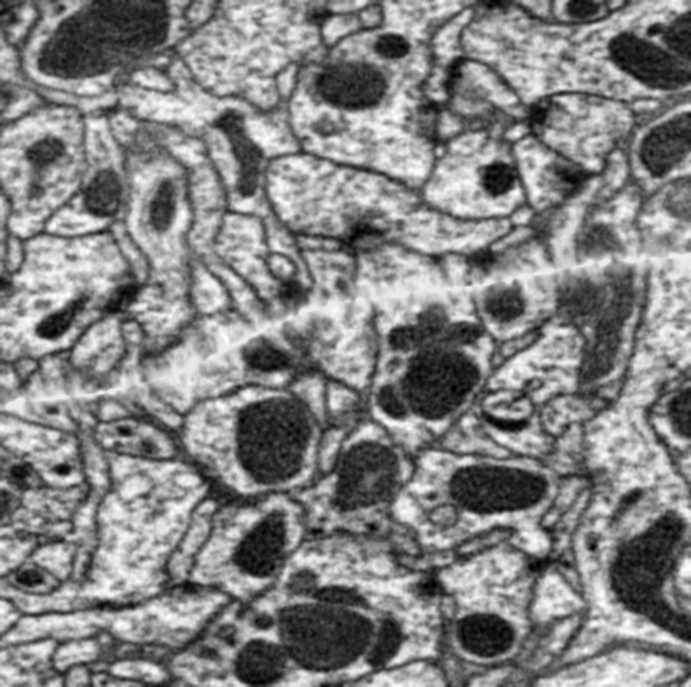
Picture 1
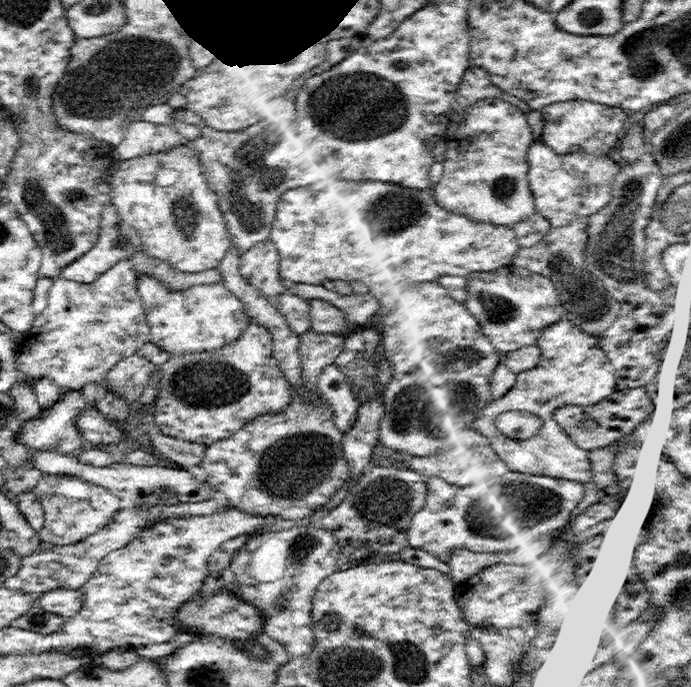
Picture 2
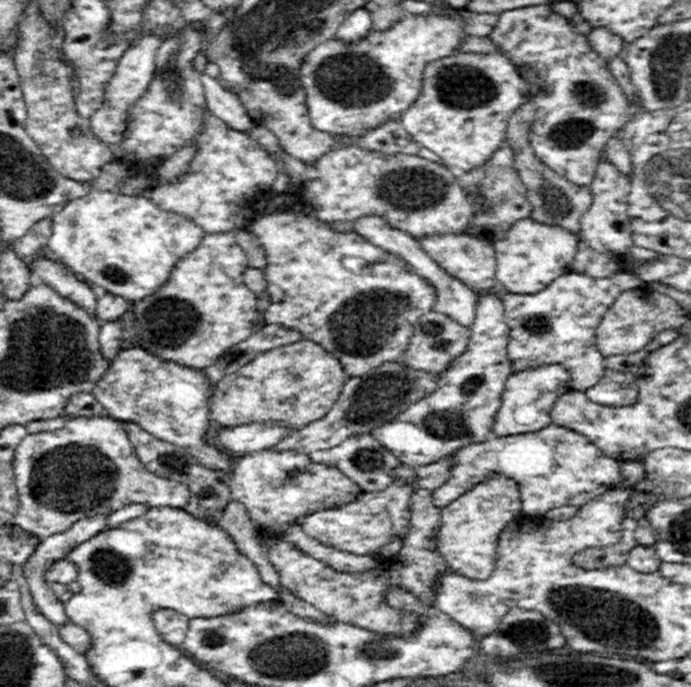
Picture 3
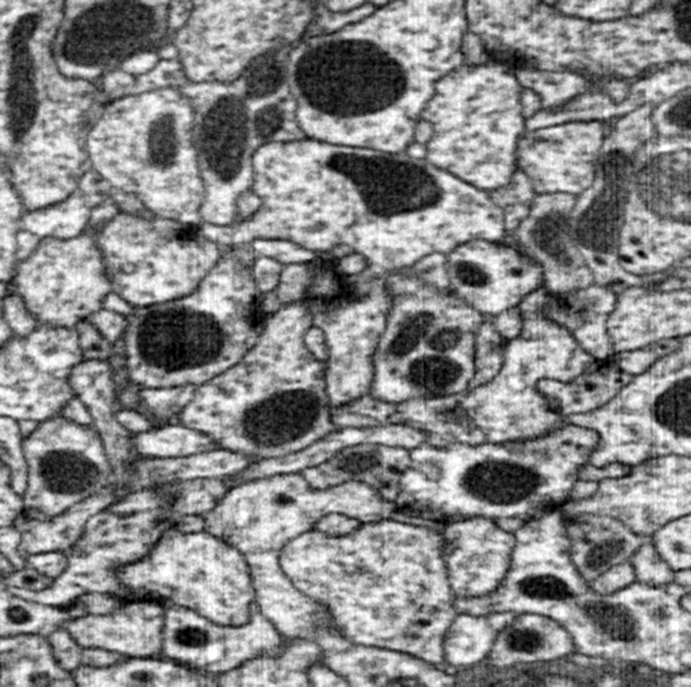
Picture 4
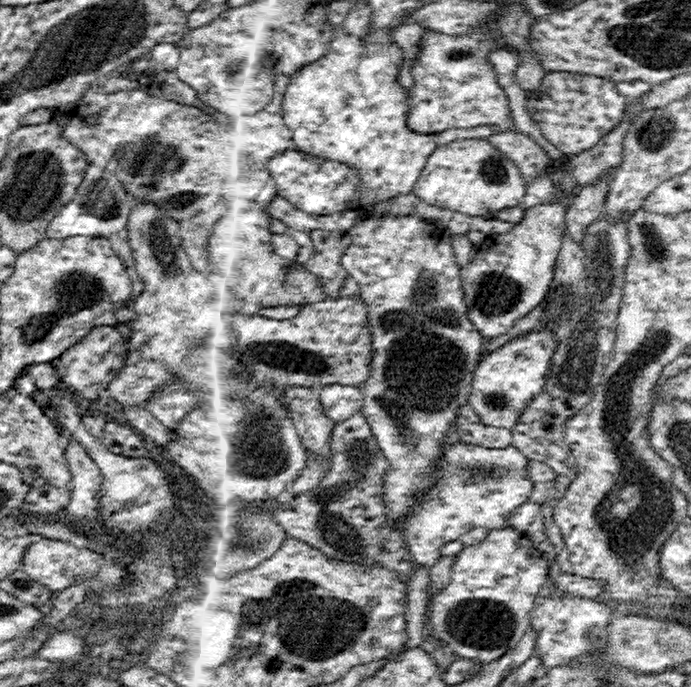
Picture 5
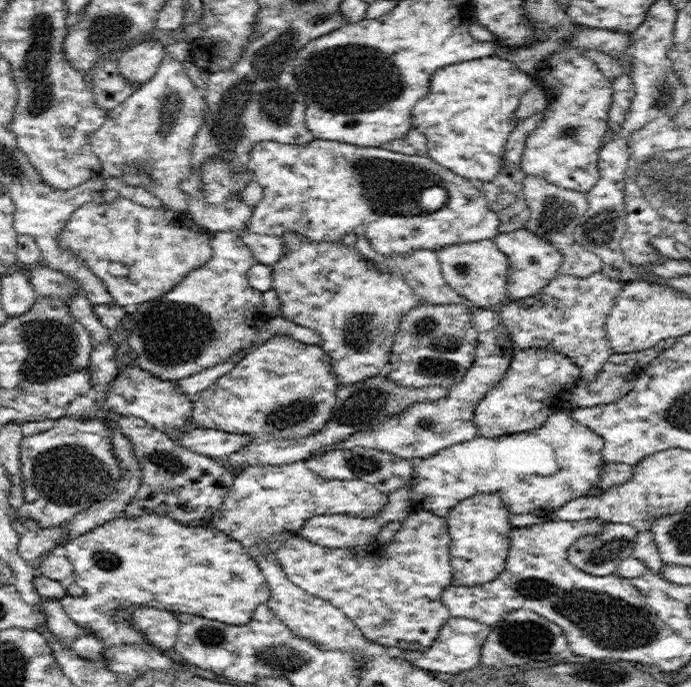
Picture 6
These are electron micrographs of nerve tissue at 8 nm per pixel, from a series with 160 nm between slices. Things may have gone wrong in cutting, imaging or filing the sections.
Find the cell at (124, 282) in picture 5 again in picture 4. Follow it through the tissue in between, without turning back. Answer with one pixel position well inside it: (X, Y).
(65, 282)

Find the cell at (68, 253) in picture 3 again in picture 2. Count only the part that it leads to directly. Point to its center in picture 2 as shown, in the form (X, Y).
(208, 317)

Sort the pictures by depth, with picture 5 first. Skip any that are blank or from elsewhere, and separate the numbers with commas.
5, 1, 2, 4, 6, 3

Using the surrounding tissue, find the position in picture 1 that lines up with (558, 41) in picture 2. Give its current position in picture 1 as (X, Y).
(558, 29)

